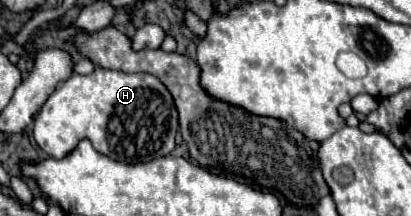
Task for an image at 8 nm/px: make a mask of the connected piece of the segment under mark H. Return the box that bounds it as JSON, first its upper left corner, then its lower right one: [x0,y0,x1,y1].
[33,68,177,164]

